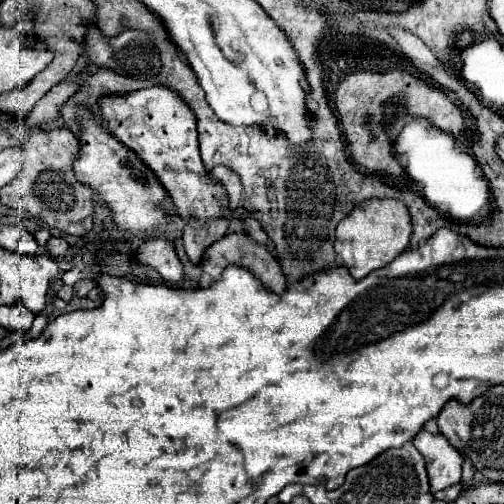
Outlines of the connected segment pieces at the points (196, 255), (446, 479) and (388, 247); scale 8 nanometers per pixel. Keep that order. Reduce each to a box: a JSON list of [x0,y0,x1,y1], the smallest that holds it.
[[182,218,230,266],[412,430,462,492],[334,200,412,278]]

